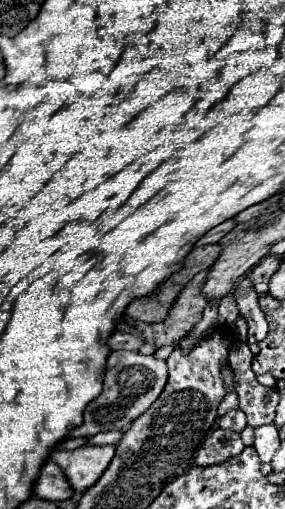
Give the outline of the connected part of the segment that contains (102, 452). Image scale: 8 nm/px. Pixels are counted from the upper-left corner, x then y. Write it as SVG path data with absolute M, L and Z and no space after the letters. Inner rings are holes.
M82 446L76 450L56 450L52 460L64 470L76 492L88 490L112 462L116 446Z

